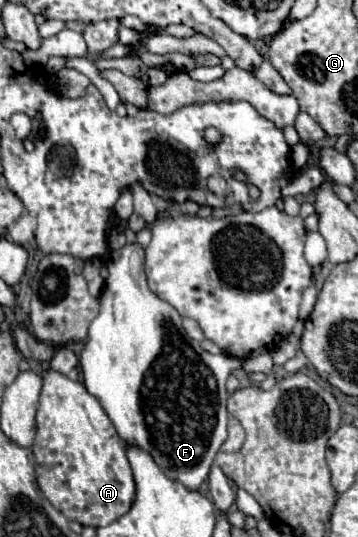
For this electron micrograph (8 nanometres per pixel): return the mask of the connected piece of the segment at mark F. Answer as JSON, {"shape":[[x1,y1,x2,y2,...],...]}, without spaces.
{"shape":[[125,244,109,254,109,276,99,296,101,310,89,326,89,338,81,352,83,380,85,388,105,408,121,440,149,452,165,476,195,492,207,480,213,458,227,440,229,414,225,404,229,394,225,382,233,370,241,368,241,360,229,354,213,356,205,352,197,340,189,338,181,326,179,312,149,290,143,264,145,252,139,244]]}

